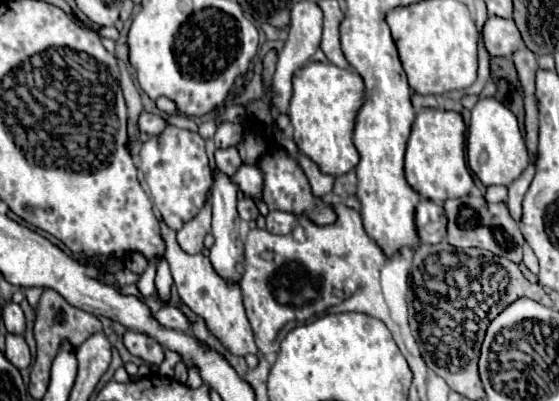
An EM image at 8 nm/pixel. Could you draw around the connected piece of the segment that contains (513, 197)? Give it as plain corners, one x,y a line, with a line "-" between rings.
528,165
524,169
524,173
508,187
508,201
506,201
506,205
510,209
510,215
516,221
522,219
522,199
524,199
526,191
528,191
528,187
532,183
532,177
534,177
534,165

